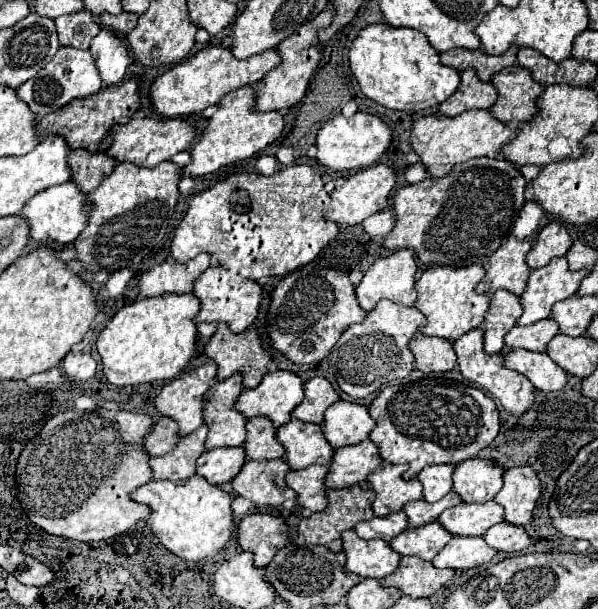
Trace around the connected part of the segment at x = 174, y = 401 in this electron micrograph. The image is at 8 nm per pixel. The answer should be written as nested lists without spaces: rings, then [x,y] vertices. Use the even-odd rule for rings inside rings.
[[[207,362],[203,366],[181,372],[155,396],[155,408],[159,414],[169,416],[179,424],[177,436],[187,436],[203,424],[203,394],[215,382],[215,374],[217,366]]]

